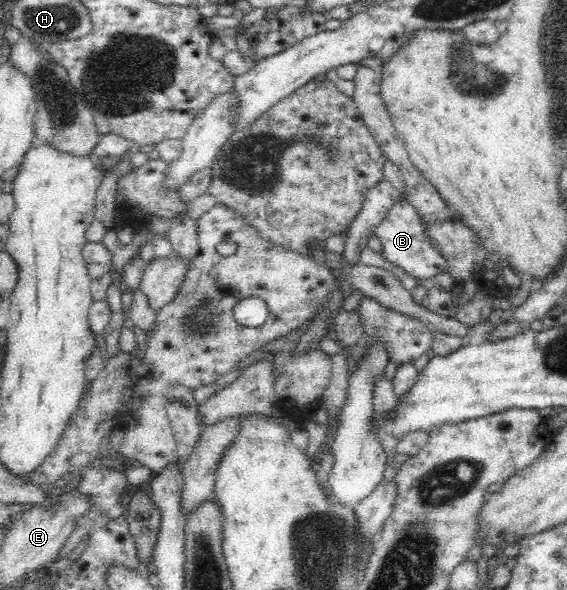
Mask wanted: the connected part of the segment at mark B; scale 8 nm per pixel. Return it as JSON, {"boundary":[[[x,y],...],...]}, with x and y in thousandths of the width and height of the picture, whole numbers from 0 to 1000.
{"boundary":[[[709,337],[697,342],[677,375],[668,376],[668,383],[661,385],[660,398],[672,408],[668,444],[679,441],[711,458],[718,468],[737,473],[762,473],[771,464],[783,463],[785,441],[781,434],[750,408],[739,364],[720,342]]]}

